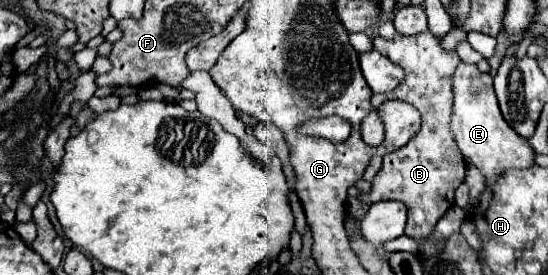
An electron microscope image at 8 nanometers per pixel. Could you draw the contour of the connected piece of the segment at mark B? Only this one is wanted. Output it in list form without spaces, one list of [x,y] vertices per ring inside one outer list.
[[[423,31],[415,37],[395,37],[391,41],[375,37],[373,43],[379,53],[389,55],[393,63],[399,63],[405,69],[405,81],[389,95],[373,95],[371,103],[381,105],[387,99],[411,103],[421,111],[423,123],[421,131],[405,147],[383,157],[383,167],[373,179],[371,193],[361,195],[361,199],[365,203],[377,203],[385,199],[403,201],[409,209],[405,235],[419,243],[425,243],[423,259],[427,259],[429,255],[439,255],[441,251],[445,251],[445,239],[433,239],[431,233],[437,221],[455,203],[455,189],[463,183],[467,171],[465,159],[453,139],[453,133],[449,131],[453,107],[453,71],[457,69],[461,59],[457,53],[443,51],[439,39],[429,31]]]

